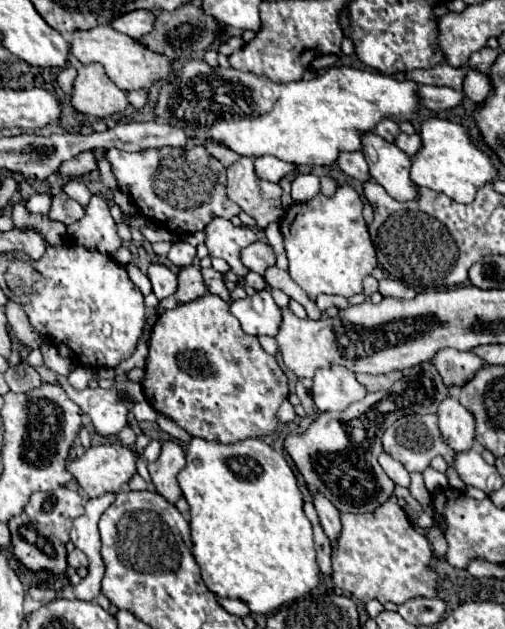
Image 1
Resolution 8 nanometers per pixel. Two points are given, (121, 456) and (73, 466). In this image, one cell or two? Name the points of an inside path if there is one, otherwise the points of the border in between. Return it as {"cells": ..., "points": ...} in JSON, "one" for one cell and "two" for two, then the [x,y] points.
{"cells":"one","points":[[124,463],[105,472]]}

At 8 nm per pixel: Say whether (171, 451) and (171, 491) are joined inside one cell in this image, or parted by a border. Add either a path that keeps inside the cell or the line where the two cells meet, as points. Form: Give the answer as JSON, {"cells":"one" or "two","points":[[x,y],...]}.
{"cells":"one","points":[[165,469]]}

